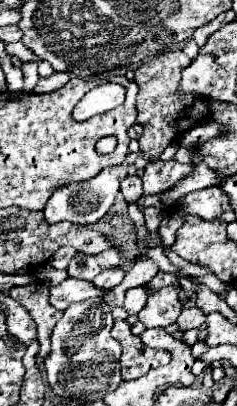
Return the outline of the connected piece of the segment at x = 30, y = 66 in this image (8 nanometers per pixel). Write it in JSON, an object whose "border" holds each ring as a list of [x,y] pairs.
{"border":[[[26,62],[22,64],[22,72],[24,72],[24,92],[34,92],[36,84],[38,84],[38,64],[36,62]]]}

